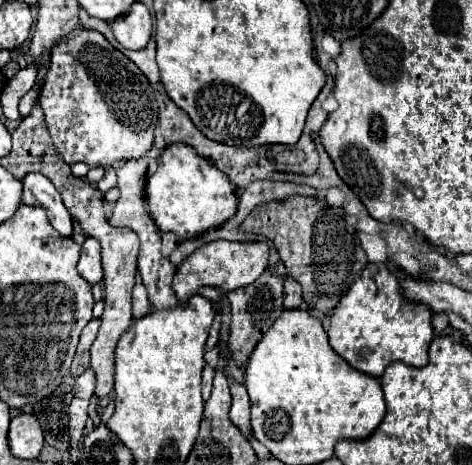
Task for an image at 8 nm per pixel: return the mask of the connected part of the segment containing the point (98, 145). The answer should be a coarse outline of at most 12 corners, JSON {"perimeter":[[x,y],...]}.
{"perimeter":[[100,32],[52,48],[38,104],[68,164],[152,148],[154,90]]}

